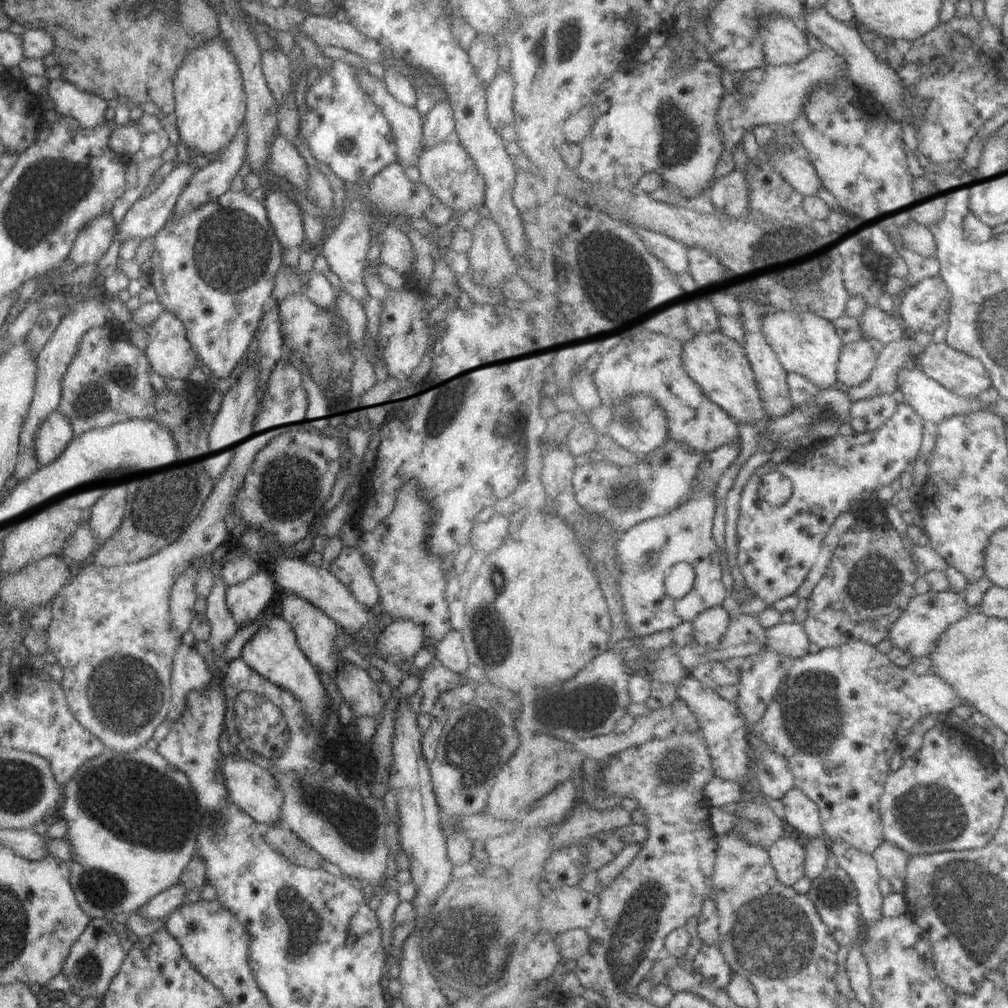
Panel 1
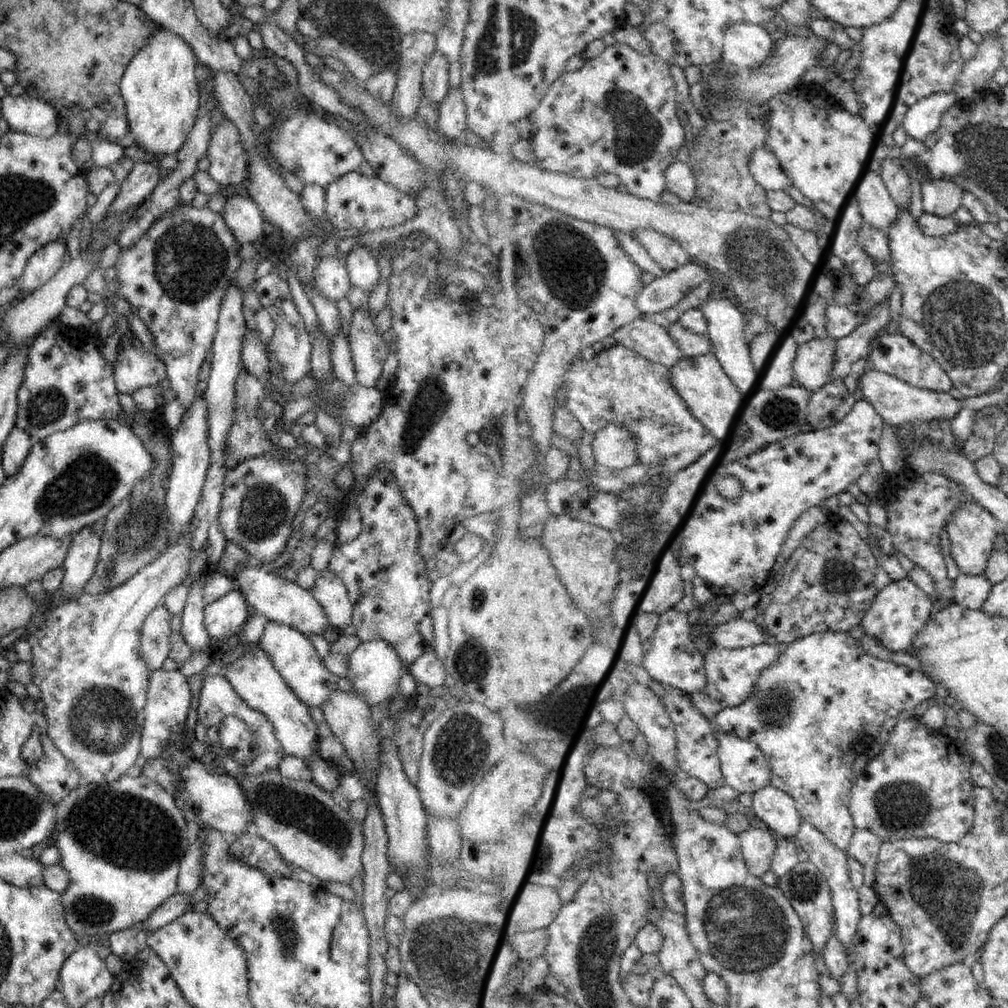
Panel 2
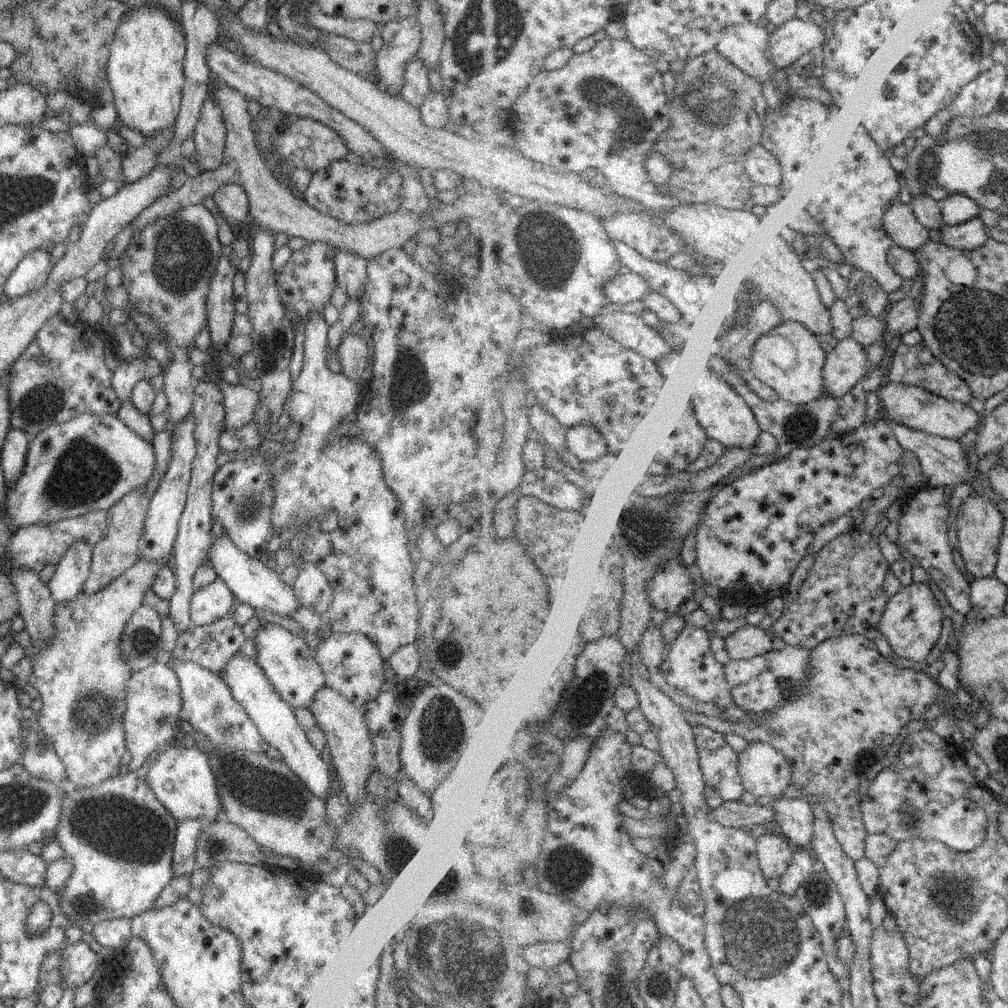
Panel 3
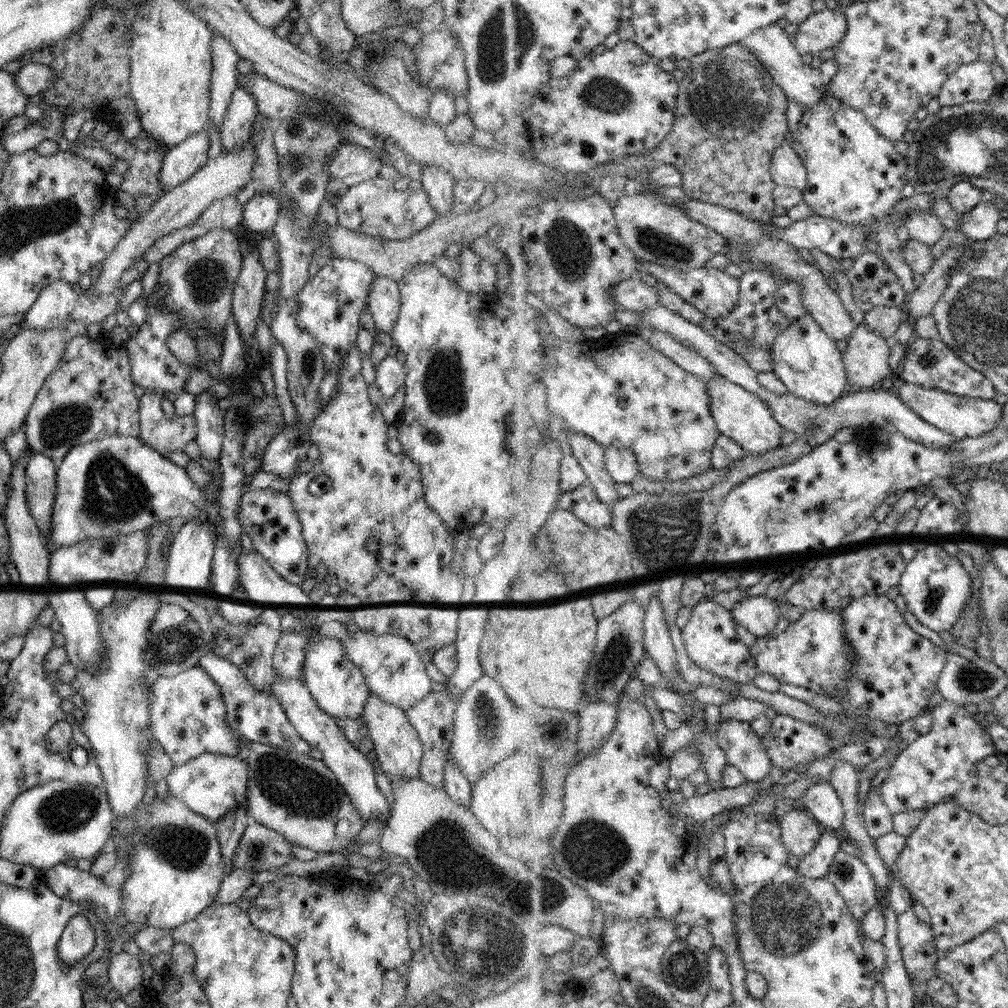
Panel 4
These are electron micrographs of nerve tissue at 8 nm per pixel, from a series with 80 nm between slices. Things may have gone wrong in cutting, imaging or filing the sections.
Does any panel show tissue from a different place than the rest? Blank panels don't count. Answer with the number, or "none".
none

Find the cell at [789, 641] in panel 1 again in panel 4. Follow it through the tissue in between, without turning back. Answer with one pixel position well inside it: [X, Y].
[761, 615]

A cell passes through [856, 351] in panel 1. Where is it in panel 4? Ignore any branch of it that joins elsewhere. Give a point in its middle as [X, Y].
[867, 359]

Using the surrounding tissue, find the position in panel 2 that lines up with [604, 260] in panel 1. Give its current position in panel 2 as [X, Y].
[564, 254]

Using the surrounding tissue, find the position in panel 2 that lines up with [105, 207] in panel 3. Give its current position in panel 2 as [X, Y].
[115, 213]

